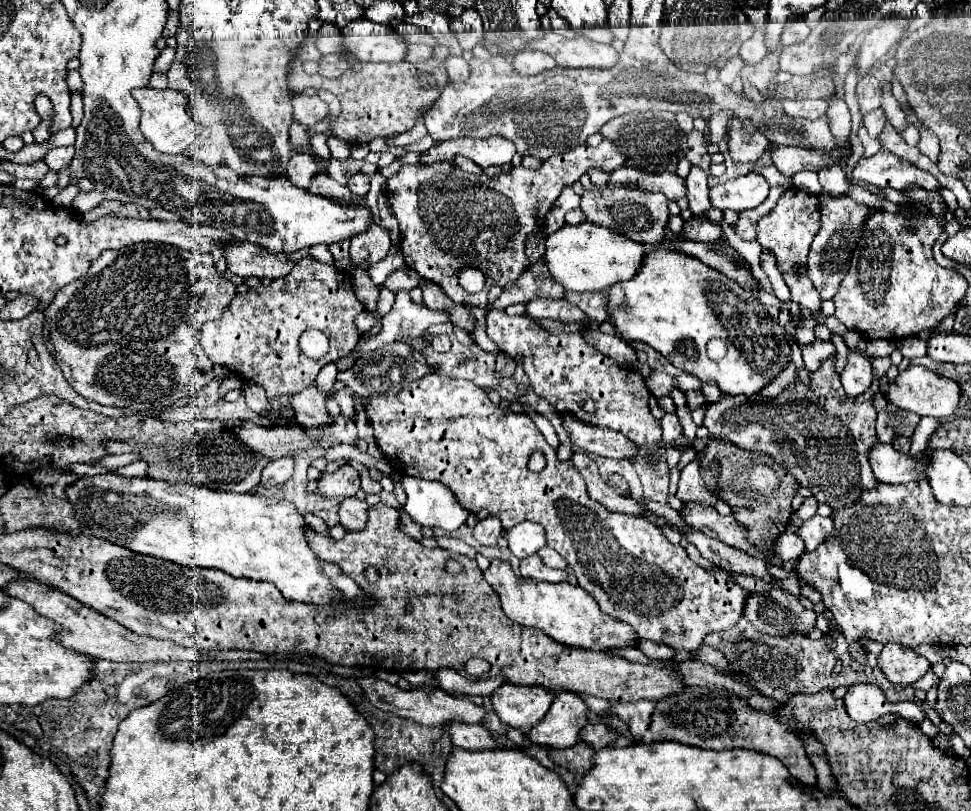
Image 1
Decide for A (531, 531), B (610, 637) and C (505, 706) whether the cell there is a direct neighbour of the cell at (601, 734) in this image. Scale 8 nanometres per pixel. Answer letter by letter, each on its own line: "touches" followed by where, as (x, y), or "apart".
A: apart
B: apart
C: apart

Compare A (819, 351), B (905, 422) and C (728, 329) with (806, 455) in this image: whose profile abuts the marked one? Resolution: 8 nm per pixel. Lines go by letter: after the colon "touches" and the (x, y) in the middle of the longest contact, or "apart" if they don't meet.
A: touches (820, 363)
B: touches (875, 429)
C: touches (739, 395)

